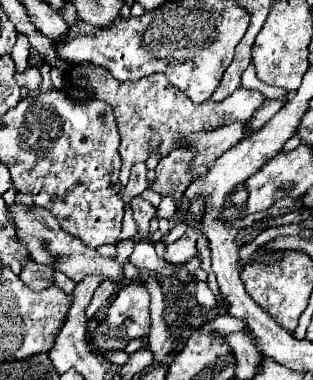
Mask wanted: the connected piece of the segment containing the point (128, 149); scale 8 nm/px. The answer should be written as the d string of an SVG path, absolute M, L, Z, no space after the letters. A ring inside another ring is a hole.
M76 65L66 73L68 83L84 89L88 97L92 99L104 99L106 103L112 105L118 131L122 137L120 143L120 157L122 157L122 169L120 169L120 183L122 187L128 183L128 173L130 167L138 161L146 161L150 155L150 135L160 133L162 143L160 143L160 153L168 155L174 147L178 149L178 143L174 143L174 135L188 135L188 133L198 133L198 131L212 131L220 125L228 125L230 121L248 121L254 111L264 103L264 95L260 91L250 91L244 87L238 87L228 99L220 103L190 103L182 91L174 89L166 75L154 73L148 77L142 77L138 81L118 81L106 71L104 67L94 67L94 65Z

